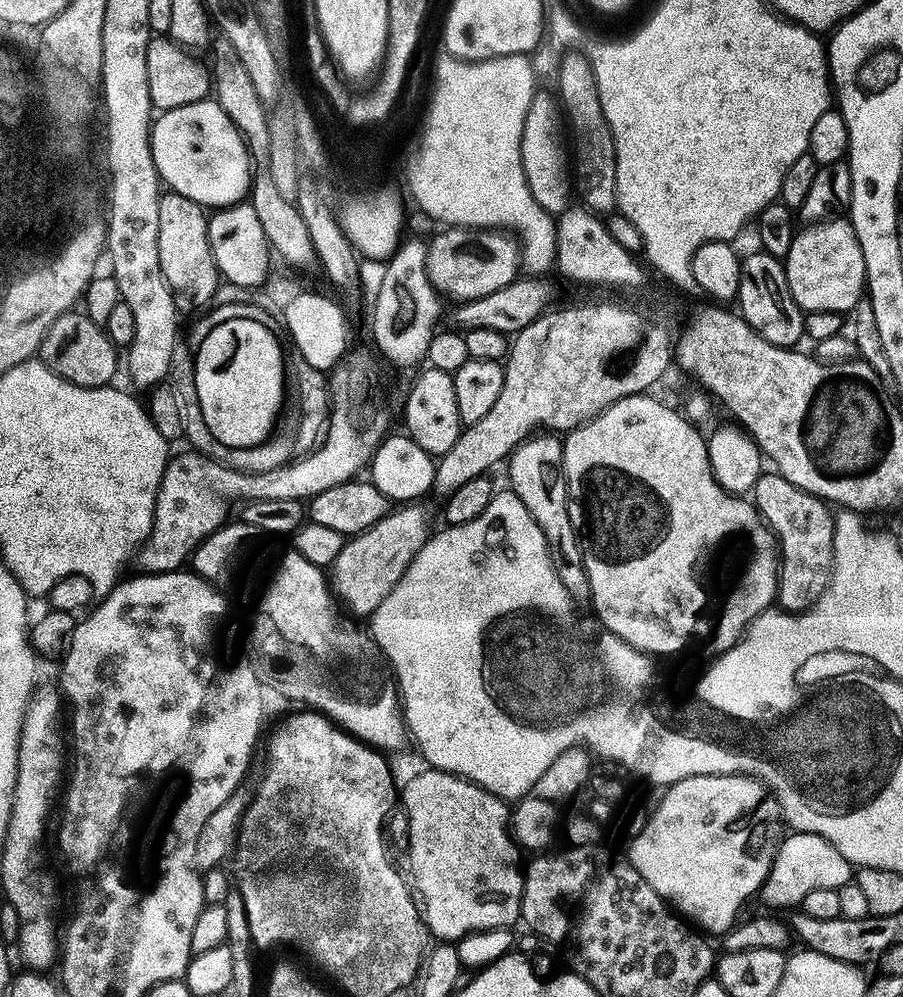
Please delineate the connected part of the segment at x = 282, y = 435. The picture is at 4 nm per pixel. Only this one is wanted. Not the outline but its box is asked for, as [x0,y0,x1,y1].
[167,342,297,476]

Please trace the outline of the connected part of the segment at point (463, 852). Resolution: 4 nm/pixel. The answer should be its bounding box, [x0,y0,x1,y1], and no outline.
[402,770,526,942]

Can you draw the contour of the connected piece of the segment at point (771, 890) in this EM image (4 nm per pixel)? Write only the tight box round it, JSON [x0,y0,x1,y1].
[758,832,854,909]

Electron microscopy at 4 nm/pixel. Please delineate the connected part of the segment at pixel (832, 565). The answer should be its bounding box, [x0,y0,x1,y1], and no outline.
[754,474,836,613]

